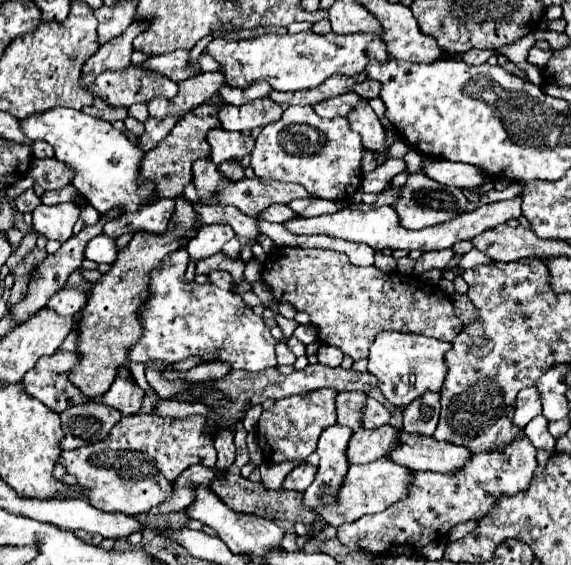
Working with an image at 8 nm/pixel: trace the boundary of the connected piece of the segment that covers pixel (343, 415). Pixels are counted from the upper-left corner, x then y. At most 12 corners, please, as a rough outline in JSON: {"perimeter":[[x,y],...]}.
{"perimeter":[[338,393],[338,423],[364,427],[364,393]]}

